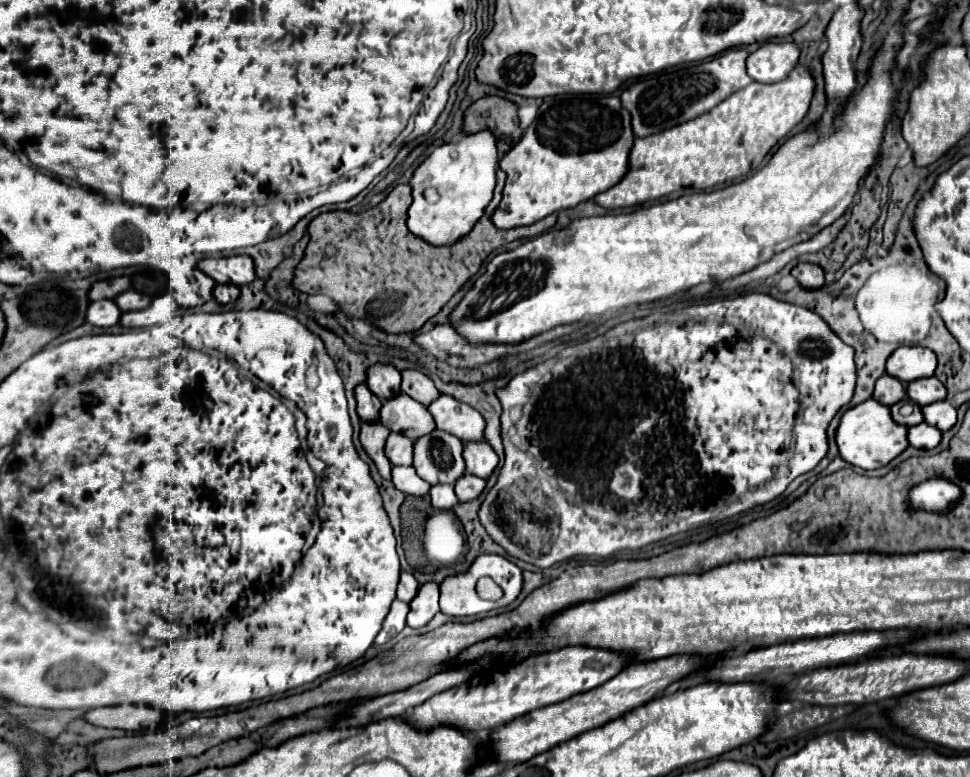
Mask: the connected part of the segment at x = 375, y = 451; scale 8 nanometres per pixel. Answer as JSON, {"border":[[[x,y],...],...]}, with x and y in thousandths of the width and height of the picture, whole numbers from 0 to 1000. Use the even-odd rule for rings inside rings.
{"border":[[[373,544],[373,557],[371,557],[371,568],[373,568],[373,575],[375,580],[379,583],[379,588],[386,593],[390,609],[402,619],[402,593],[396,583],[396,573],[398,573],[398,565],[400,565],[402,555],[394,547],[394,544]]]}

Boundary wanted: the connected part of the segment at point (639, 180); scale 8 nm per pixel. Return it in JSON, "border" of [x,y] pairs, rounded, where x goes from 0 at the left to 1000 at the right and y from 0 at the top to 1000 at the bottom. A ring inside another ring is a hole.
{"border":[[[825,84],[810,104],[798,107],[798,109],[784,109],[773,107],[771,112],[763,115],[763,120],[757,120],[755,125],[746,127],[742,135],[738,135],[732,145],[726,145],[713,156],[707,156],[699,163],[693,163],[685,171],[676,171],[664,179],[654,179],[654,187],[649,192],[647,202],[647,223],[641,228],[639,236],[635,236],[631,243],[616,248],[610,259],[623,269],[641,269],[641,266],[654,266],[668,259],[676,259],[680,254],[687,254],[695,246],[715,241],[715,243],[732,243],[740,236],[748,236],[761,228],[767,228],[784,215],[794,189],[798,189],[808,174],[812,174],[833,145],[835,127],[837,127],[839,102],[835,94]]]}

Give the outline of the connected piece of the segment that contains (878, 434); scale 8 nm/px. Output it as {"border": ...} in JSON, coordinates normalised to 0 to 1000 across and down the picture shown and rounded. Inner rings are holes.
{"border":[[[895,514],[882,524],[876,524],[868,534],[866,547],[862,552],[862,573],[864,573],[866,588],[872,596],[889,604],[905,604],[918,596],[924,586],[928,586],[936,575],[934,555],[936,552],[932,547],[926,547],[920,542],[918,526],[913,521],[901,514]]]}

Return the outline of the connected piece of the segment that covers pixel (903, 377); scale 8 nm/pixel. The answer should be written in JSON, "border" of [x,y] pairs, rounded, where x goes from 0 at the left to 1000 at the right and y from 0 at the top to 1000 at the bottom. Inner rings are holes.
{"border":[[[926,447],[913,465],[913,480],[930,493],[961,485],[963,475],[965,457],[953,447]]]}

